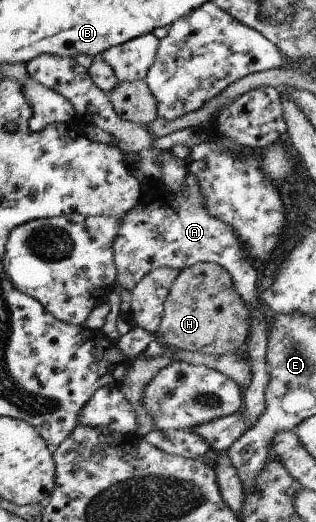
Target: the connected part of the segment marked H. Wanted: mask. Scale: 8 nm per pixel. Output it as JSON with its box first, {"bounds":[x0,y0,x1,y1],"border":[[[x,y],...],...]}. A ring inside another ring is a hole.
{"bounds":[157,263,249,355],"border":[[[216,263],[182,269],[163,304],[157,336],[170,347],[221,355],[241,352],[249,334],[249,312],[236,292],[230,273]]]}

